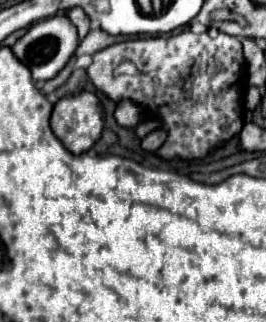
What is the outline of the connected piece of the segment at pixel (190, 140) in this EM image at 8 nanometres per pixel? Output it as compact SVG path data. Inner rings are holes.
M183 30L167 40L125 40L95 52L87 74L95 88L111 100L119 102L129 98L139 102L147 116L163 122L169 138L157 154L167 160L201 158L219 142L239 134L243 126L243 94L247 90L245 58L241 42L229 34L221 32L211 38L207 32L195 34Z

